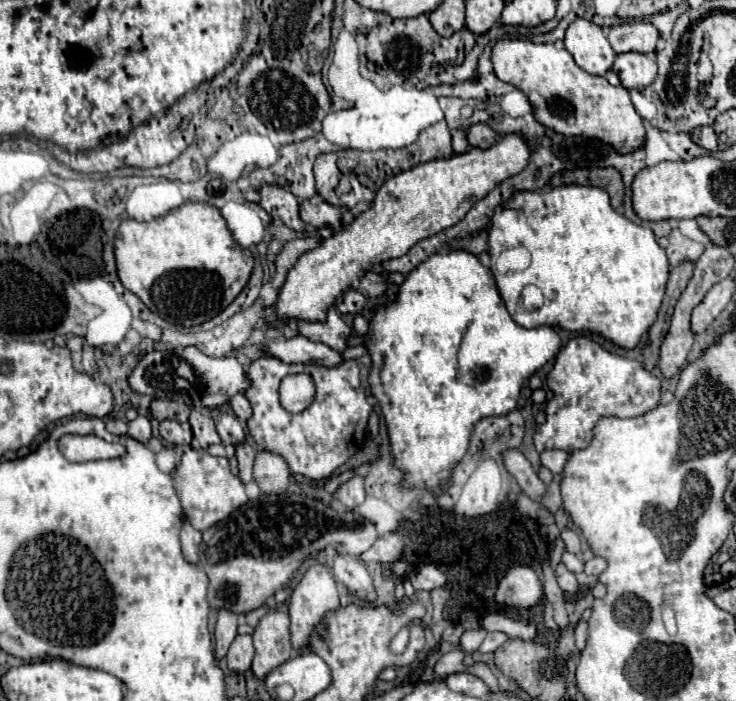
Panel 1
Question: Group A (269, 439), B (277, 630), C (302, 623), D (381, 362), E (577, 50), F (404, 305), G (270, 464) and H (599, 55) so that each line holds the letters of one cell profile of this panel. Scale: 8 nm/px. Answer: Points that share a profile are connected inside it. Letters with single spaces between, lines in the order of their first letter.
A
B
C
D F
E H
G

